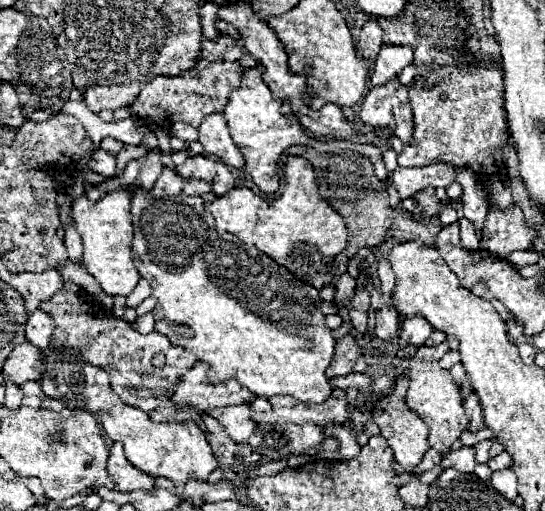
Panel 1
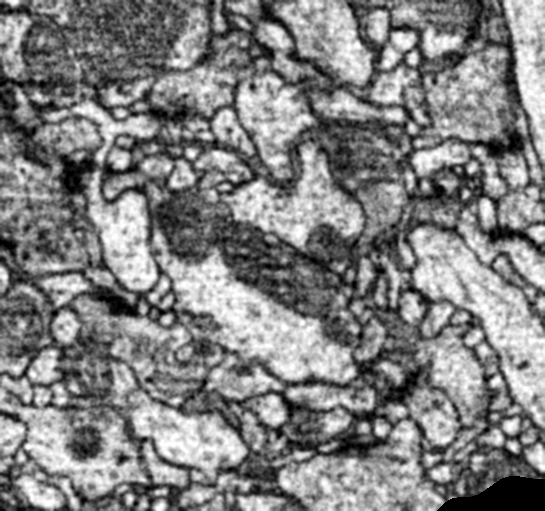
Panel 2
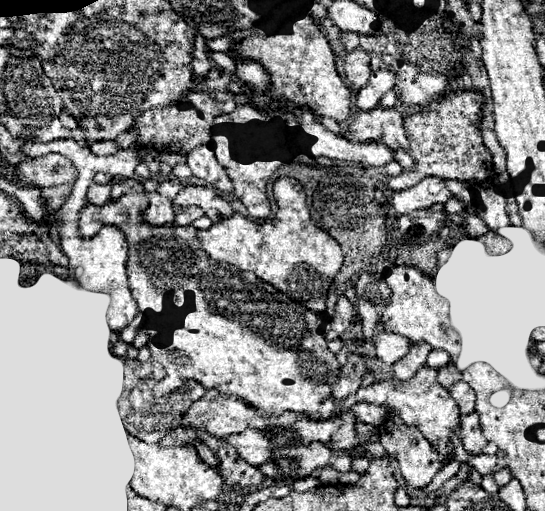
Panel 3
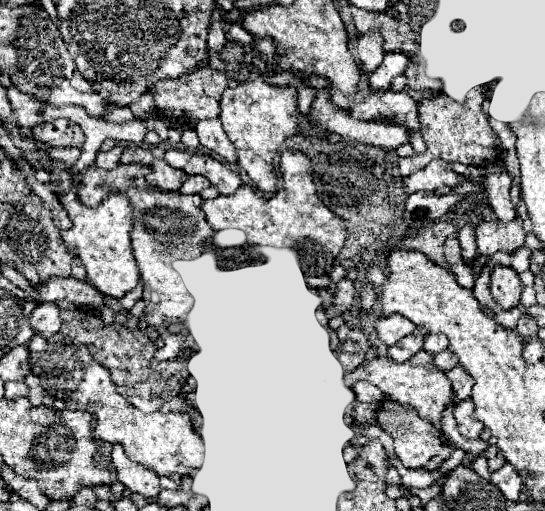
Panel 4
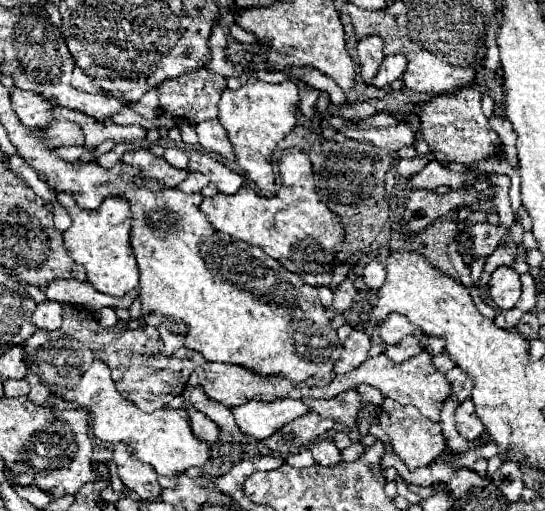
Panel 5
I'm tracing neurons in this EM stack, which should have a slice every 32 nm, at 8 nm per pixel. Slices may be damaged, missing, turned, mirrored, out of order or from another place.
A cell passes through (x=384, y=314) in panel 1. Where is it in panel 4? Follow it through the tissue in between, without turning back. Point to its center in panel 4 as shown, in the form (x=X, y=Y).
(x=390, y=329)

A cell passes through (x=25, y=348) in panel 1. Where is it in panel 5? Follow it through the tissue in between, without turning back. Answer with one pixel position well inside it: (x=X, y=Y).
(x=12, y=365)

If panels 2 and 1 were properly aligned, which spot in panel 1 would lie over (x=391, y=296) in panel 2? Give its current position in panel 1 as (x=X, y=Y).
(x=369, y=313)

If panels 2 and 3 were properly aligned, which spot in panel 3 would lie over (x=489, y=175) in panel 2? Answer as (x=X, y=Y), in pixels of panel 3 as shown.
(x=467, y=214)

